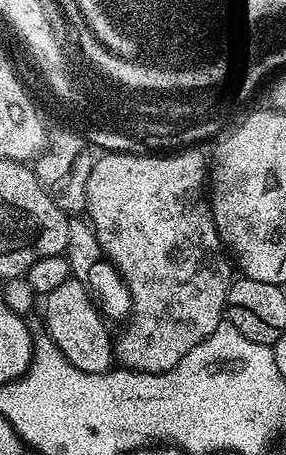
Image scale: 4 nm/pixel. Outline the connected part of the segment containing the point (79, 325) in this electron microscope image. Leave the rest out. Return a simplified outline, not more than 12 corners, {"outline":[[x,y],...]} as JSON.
{"outline":[[85,284],[45,295],[47,335],[88,373],[114,364],[114,340]]}

